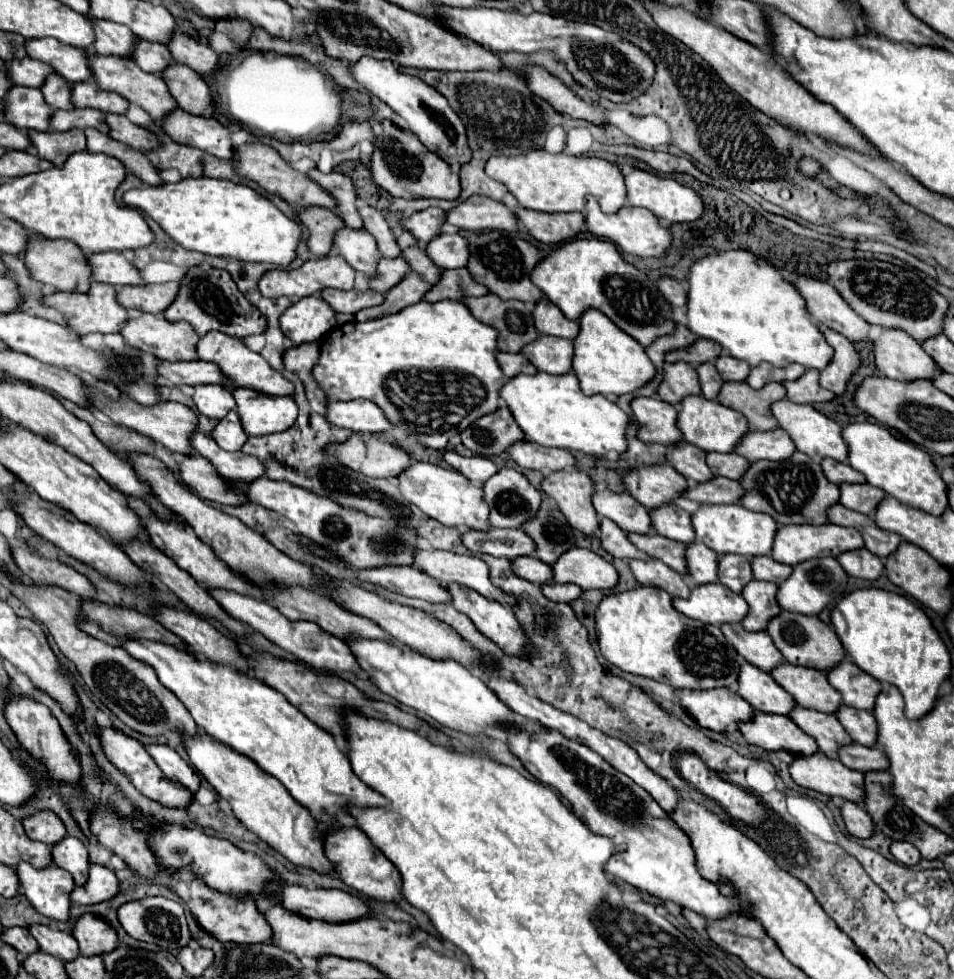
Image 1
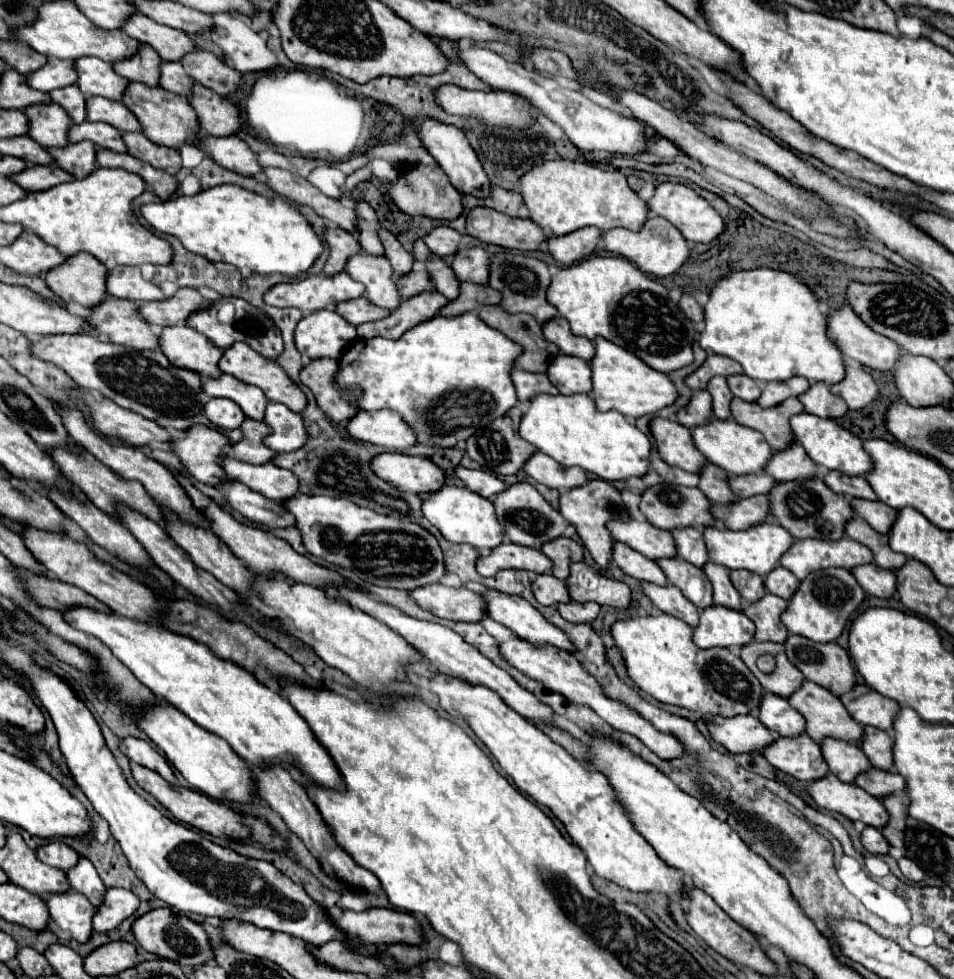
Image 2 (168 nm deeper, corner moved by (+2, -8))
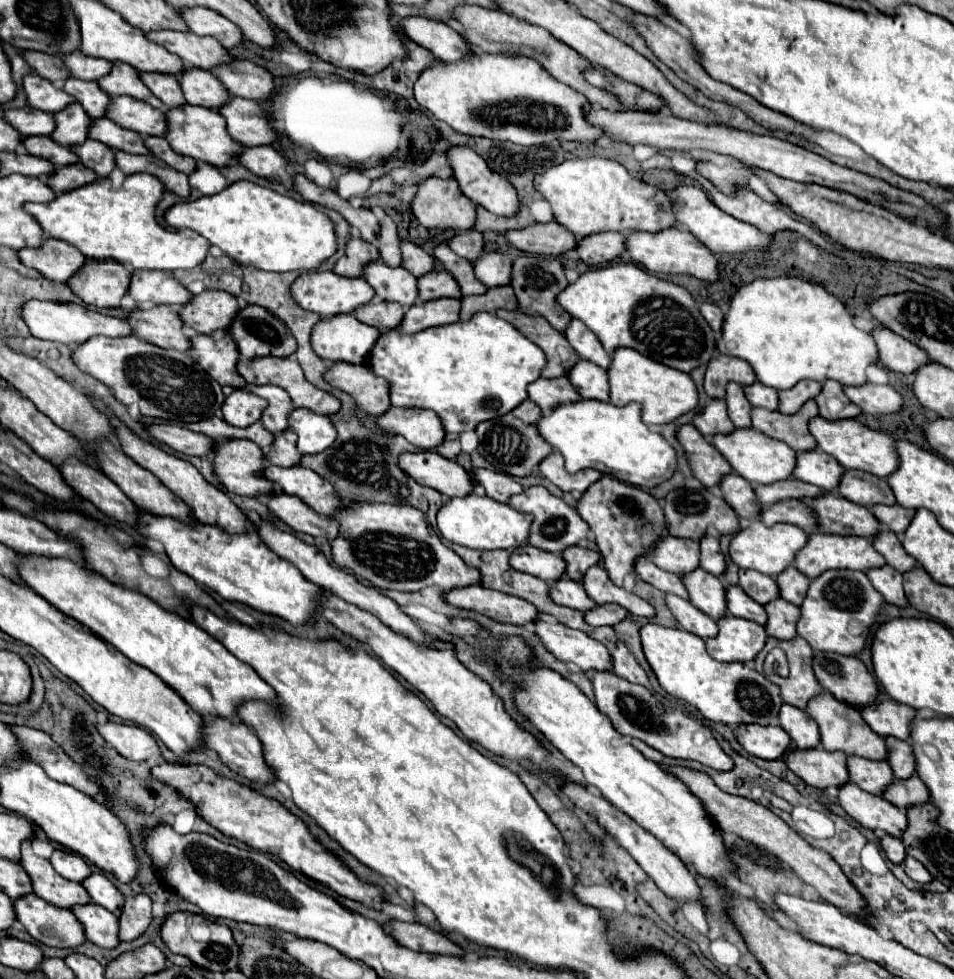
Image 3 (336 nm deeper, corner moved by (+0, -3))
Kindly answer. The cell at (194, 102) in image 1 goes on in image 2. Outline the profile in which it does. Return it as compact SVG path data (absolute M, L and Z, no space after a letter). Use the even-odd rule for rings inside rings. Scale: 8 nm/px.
M195 82L187 100L195 110L199 128L203 132L213 136L231 136L235 130L239 130L239 110L217 92Z

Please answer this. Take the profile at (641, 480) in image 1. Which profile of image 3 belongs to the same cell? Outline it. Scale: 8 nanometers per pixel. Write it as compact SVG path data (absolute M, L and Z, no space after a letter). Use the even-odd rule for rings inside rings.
M695 489L695 491L671 491L665 497L665 517L669 523L669 533L675 537L683 537L683 539L693 539L693 541L701 541L707 535L709 527L715 527L715 531L719 535L735 535L739 533L739 517L737 513L719 497L715 497L709 489Z

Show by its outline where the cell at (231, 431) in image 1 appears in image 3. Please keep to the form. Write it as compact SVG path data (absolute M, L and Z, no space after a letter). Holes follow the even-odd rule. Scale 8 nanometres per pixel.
M283 431L275 435L275 443L267 451L267 463L279 467L295 467L299 465L303 455L297 453L295 445L295 431Z

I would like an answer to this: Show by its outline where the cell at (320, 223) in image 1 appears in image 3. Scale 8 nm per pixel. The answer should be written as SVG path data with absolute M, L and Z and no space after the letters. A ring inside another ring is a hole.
M353 237L347 245L347 255L337 261L333 271L343 277L363 277L363 267L377 259L379 259L377 245Z

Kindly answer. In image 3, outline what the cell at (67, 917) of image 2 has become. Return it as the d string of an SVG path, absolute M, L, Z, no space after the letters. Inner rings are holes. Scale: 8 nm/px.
M77 905L73 913L83 923L87 939L99 947L115 949L119 945L119 919L99 905Z

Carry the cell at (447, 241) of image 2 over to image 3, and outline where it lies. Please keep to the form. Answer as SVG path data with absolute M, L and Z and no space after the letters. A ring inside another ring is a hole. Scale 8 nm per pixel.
M471 229L471 231L461 231L461 233L457 233L447 245L449 245L457 255L461 255L461 257L469 259L471 263L475 263L475 261L481 257L481 253L483 253L485 241L483 241L483 235L481 235L479 231Z

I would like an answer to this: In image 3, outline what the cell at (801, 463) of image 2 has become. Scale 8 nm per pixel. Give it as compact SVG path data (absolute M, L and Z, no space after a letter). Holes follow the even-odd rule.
M807 451L797 455L797 465L793 475L805 483L817 485L825 491L837 489L845 469L833 461L831 455L819 451Z

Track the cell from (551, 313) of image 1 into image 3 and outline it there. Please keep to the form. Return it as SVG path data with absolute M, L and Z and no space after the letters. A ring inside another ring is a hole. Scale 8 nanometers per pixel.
M579 319L571 321L571 325L565 331L565 337L571 343L571 347L579 353L581 359L587 359L603 369L607 369L607 365L611 365L611 355L603 349L597 335L591 329L583 327Z

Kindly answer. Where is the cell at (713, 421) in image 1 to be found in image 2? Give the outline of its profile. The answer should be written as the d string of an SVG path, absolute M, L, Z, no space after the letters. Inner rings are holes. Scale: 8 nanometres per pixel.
M711 416L705 424L701 424L693 430L693 444L711 464L727 470L729 474L763 472L763 466L773 456L773 450L769 448L769 444L757 430L741 426L733 418L719 420L719 418Z

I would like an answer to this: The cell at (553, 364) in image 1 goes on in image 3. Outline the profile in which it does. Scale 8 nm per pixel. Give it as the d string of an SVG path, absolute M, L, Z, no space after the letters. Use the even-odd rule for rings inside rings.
M579 361L575 369L569 373L569 381L579 391L583 399L597 399L609 401L609 385L607 385L607 371L597 367L591 361Z

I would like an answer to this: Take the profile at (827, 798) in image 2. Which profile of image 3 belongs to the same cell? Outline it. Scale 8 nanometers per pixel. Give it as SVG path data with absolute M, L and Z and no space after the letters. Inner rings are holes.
M845 783L839 787L839 805L863 827L873 831L881 829L891 837L901 837L907 827L907 815L903 809L883 797L859 789L855 783Z

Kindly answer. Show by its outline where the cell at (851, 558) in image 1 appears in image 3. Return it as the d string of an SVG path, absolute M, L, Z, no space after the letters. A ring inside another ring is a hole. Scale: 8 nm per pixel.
M885 565L885 567L879 567L879 569L871 569L867 573L867 577L873 583L873 587L885 597L887 603L893 603L897 607L909 605L907 597L903 593L903 575L899 571Z

